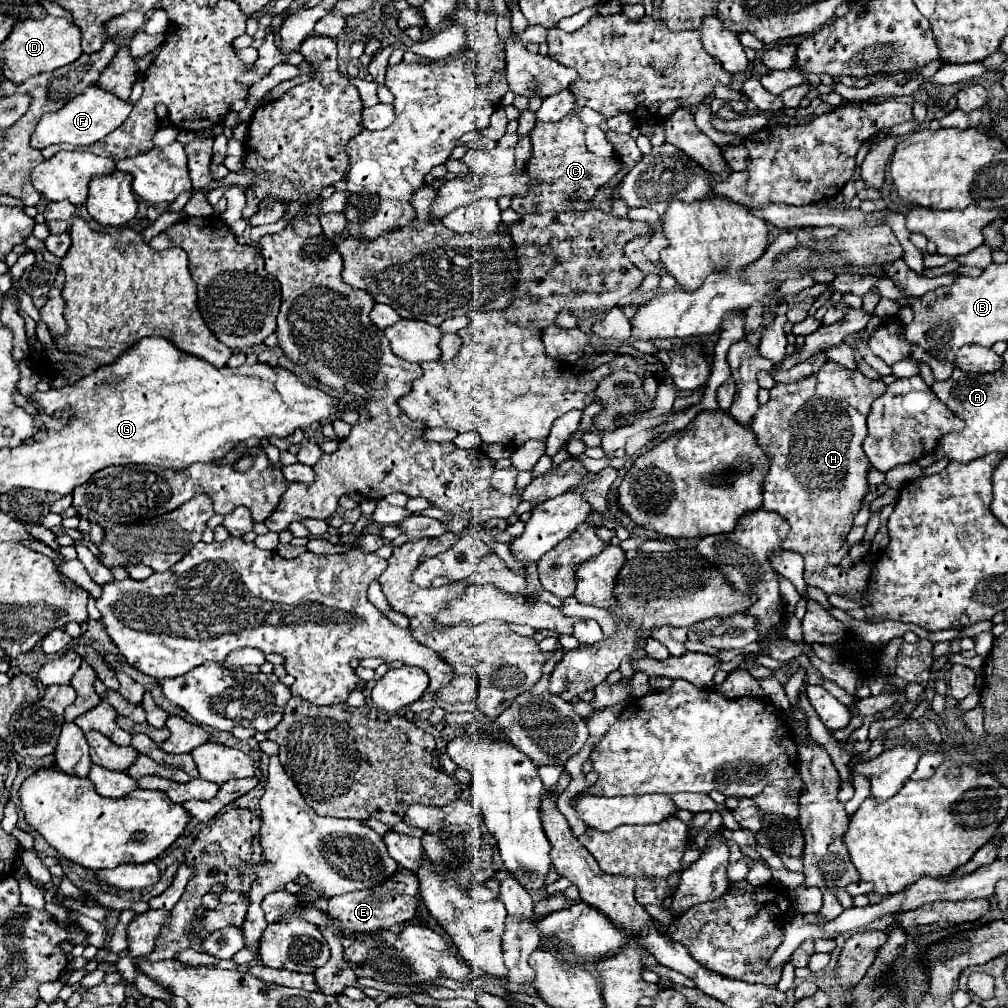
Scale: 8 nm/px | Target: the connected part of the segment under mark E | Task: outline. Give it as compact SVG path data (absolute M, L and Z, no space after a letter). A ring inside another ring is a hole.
M398 868L386 882L378 884L376 888L364 888L348 894L340 894L330 898L328 902L328 914L338 920L340 930L344 936L348 934L374 934L378 930L386 930L394 924L408 922L418 916L418 904L420 904L420 882L418 876L410 870Z

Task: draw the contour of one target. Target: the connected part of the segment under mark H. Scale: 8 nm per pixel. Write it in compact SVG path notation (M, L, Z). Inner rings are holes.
M826 360L824 366L798 382L776 384L770 390L770 402L760 406L754 420L752 432L760 448L766 452L770 470L764 476L764 510L778 512L790 524L790 534L782 548L804 556L804 580L808 586L816 586L826 594L838 594L854 600L862 592L870 578L870 568L840 568L846 560L846 534L852 530L852 520L862 508L862 498L868 492L868 468L870 462L864 456L862 442L868 434L866 416L870 404L884 392L886 384L882 380L870 380L860 370L850 370L834 360Z

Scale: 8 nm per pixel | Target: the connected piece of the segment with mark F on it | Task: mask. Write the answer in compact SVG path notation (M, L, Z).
M92 84L92 86L84 88L82 94L72 98L60 112L40 118L40 122L32 134L32 146L40 148L40 150L50 144L62 144L62 142L74 144L74 146L90 146L94 142L102 140L104 136L108 136L110 132L114 132L118 126L122 126L124 120L128 118L130 110L132 110L130 100L120 100L112 92L100 88L98 84Z

